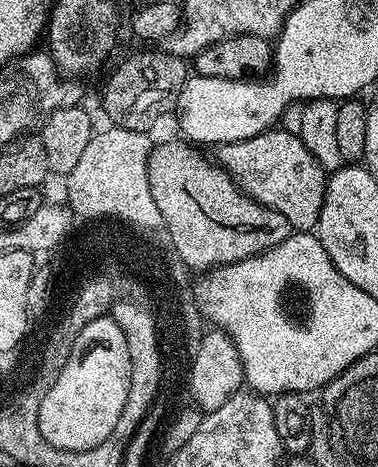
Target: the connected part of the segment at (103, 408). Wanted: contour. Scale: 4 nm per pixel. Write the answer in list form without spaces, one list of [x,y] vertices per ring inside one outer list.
[[[109,315],[89,321],[77,334],[64,367],[53,385],[49,385],[49,393],[45,393],[37,417],[41,437],[49,445],[66,451],[88,451],[110,440],[113,425],[117,425],[117,417],[121,417],[125,406],[125,397],[129,397],[131,362],[125,335]]]

